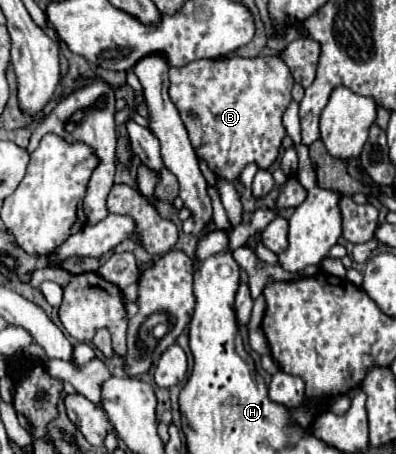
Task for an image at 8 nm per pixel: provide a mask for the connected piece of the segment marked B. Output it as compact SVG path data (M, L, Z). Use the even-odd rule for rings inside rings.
M231 57L225 61L199 59L183 67L171 67L169 81L169 97L181 111L183 123L189 131L189 139L197 155L201 155L217 175L235 181L247 163L255 161L261 169L267 169L277 159L281 139L285 137L281 117L291 103L291 87L295 83L289 67L283 63L281 57Z

